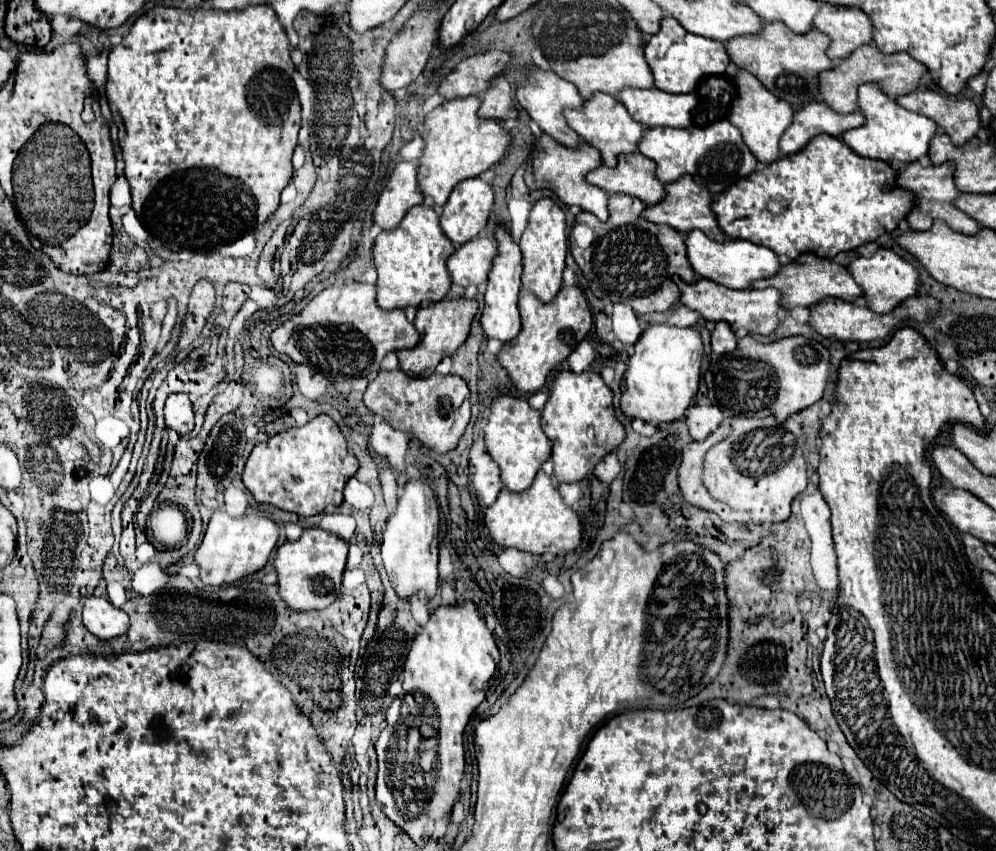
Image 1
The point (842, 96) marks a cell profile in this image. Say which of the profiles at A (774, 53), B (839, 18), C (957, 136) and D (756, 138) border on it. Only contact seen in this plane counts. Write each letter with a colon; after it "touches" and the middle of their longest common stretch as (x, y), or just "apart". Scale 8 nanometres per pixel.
A: touches (819, 80)
B: touches (853, 51)
C: touches (908, 93)
D: apart

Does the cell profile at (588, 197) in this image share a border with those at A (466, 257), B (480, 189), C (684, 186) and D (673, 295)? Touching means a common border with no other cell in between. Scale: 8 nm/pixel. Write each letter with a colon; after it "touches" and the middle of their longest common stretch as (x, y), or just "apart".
A: apart
B: apart
C: apart
D: touches (596, 215)

